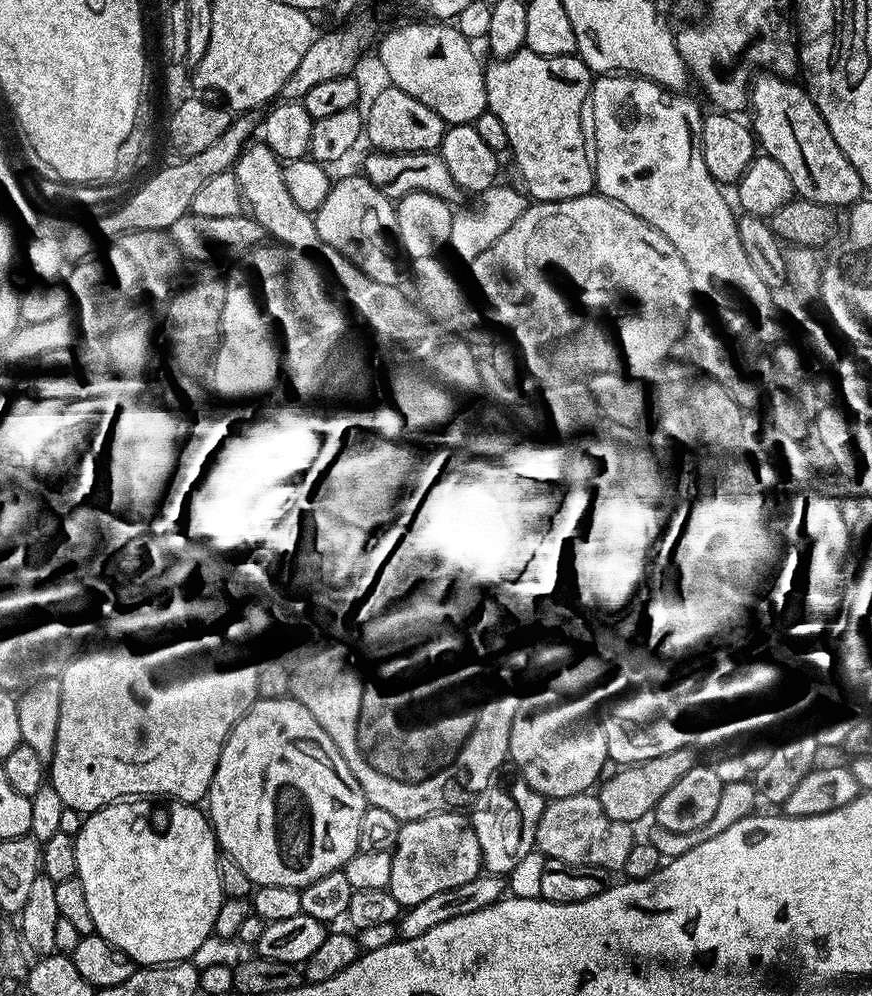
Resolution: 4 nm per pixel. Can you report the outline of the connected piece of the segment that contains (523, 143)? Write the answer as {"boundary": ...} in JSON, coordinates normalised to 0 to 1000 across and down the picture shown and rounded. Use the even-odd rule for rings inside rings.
{"boundary":[[[599,50],[556,67],[560,111],[571,114],[580,130],[583,149],[611,202],[653,201],[680,192],[681,161],[672,144],[671,121],[665,121],[680,79],[681,73],[659,54],[623,56]]]}

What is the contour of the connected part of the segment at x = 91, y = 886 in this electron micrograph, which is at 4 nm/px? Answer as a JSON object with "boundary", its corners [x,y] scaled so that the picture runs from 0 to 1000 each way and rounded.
{"boundary":[[[134,805],[124,807],[120,811],[114,811],[97,822],[94,833],[85,840],[87,844],[87,856],[89,857],[89,869],[87,880],[94,886],[94,894],[99,894],[99,907],[103,909],[103,919],[108,922],[110,931],[109,939],[122,942],[135,954],[140,954],[157,969],[171,968],[202,968],[206,964],[220,964],[224,956],[237,946],[239,940],[244,939],[243,931],[245,922],[250,922],[250,914],[259,902],[252,885],[253,852],[248,846],[248,837],[243,834],[243,825],[233,814],[228,815],[225,807],[210,805],[201,808],[202,812],[193,819],[193,832],[189,835],[178,835],[174,832],[174,823],[165,811],[159,811],[156,805]]]}

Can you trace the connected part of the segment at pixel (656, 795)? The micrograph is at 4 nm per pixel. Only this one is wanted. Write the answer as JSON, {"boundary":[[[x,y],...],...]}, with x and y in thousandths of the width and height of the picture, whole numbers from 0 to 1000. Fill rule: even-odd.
{"boundary":[[[786,749],[778,753],[768,753],[768,757],[755,757],[755,761],[737,763],[735,767],[713,769],[704,781],[687,788],[686,798],[690,813],[695,813],[701,823],[722,828],[728,828],[729,823],[736,822],[737,819],[747,820],[755,805],[759,805],[759,800],[768,794],[768,789],[773,789],[773,785],[779,785],[798,770],[800,760],[797,757],[799,758],[792,750]]]}

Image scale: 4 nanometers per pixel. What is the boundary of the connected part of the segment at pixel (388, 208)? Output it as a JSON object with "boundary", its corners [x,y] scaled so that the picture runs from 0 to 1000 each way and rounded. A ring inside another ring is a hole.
{"boundary":[[[415,175],[408,177],[394,177],[382,184],[378,195],[374,195],[374,203],[360,214],[360,220],[365,227],[365,235],[388,255],[392,255],[411,271],[423,277],[429,284],[437,287],[453,286],[456,281],[454,273],[454,253],[456,257],[456,242],[454,240],[454,206],[445,200],[433,187],[429,187]]]}

